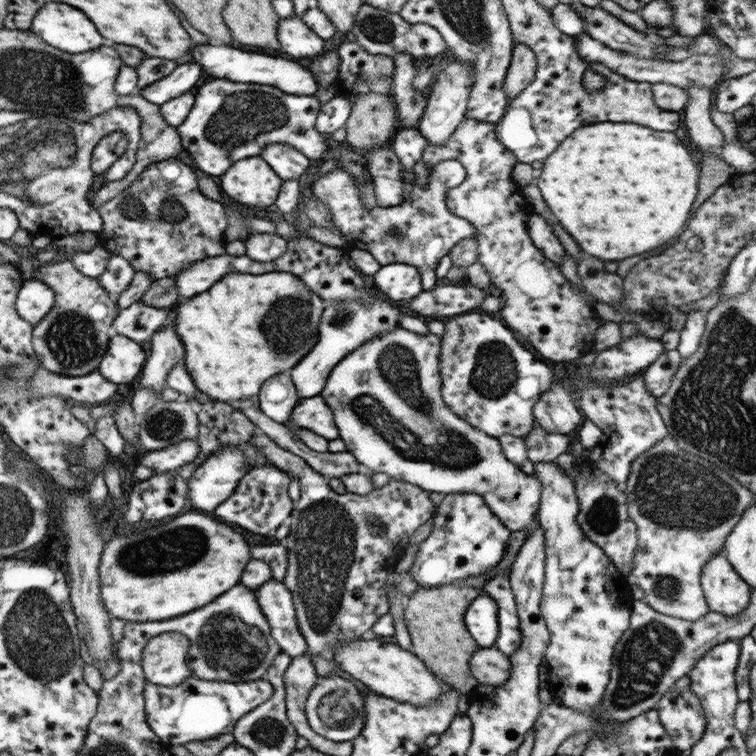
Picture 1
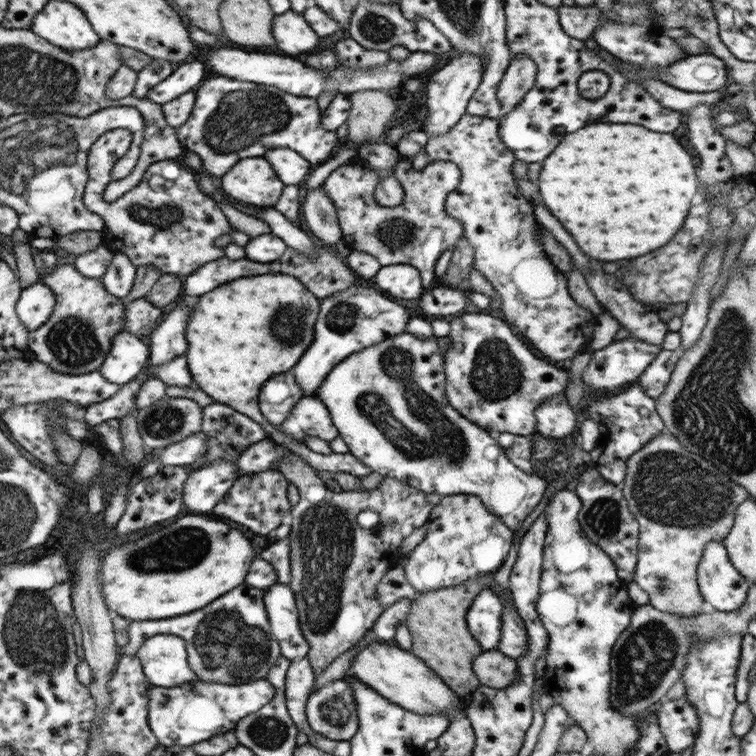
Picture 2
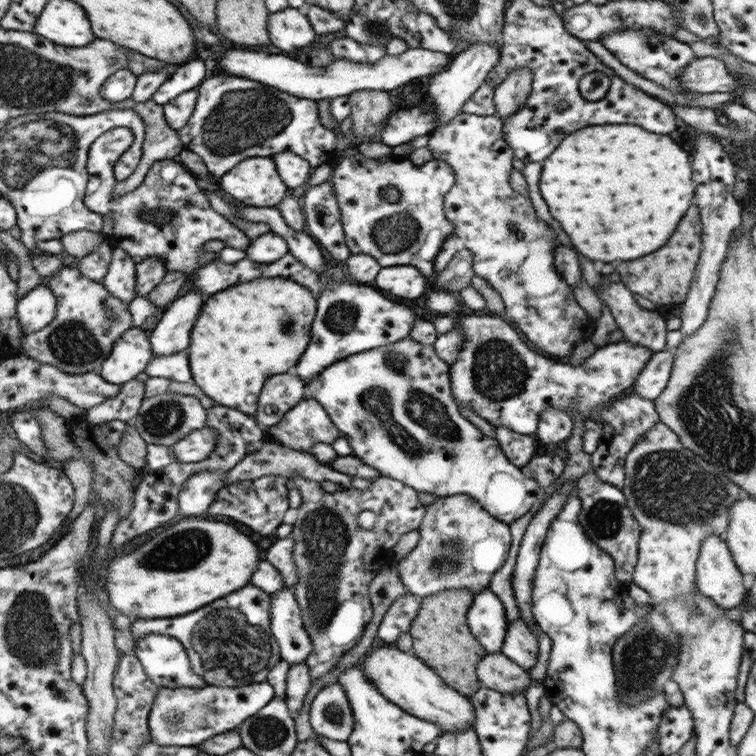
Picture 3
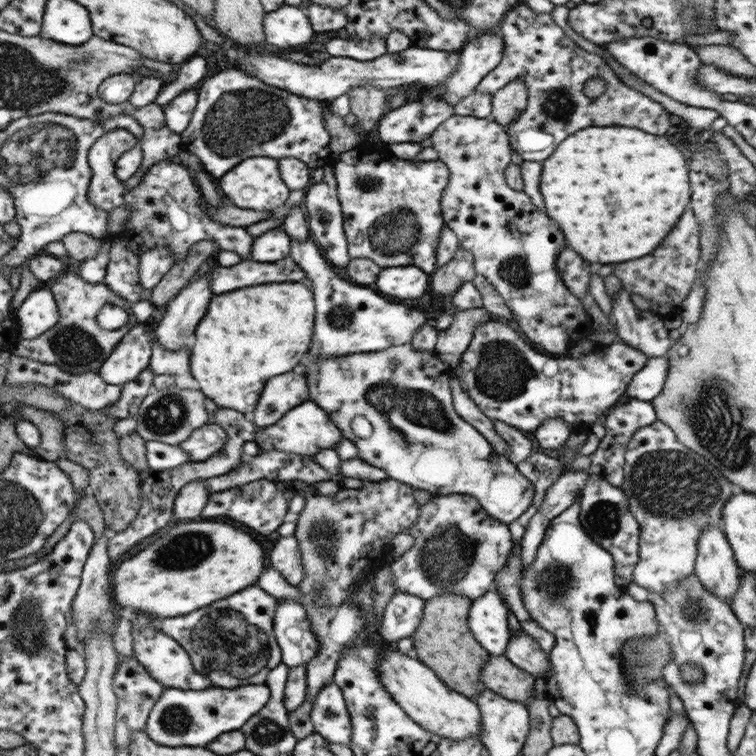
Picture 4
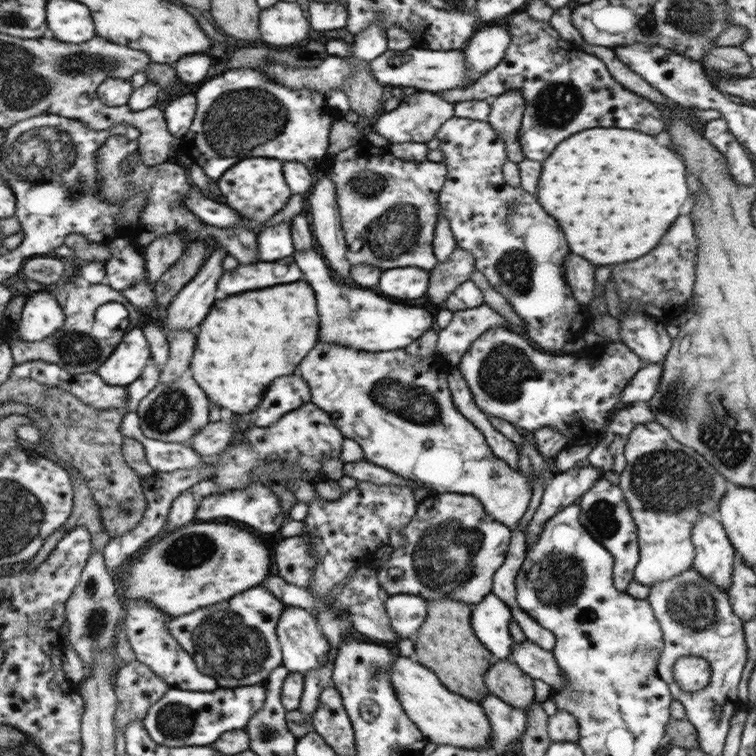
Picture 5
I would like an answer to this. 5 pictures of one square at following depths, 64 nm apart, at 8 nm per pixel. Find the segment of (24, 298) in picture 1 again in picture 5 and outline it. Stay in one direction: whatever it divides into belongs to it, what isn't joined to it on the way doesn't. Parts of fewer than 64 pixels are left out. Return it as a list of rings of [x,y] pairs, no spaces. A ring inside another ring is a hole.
[[[41,290],[27,298],[21,308],[17,336],[23,342],[39,342],[57,334],[63,326],[63,312],[53,294]]]

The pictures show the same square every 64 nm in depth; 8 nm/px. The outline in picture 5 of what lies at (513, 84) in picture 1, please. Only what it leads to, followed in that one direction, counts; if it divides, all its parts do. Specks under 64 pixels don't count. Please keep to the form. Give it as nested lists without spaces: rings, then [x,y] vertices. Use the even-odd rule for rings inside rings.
[[[507,90],[505,94],[493,98],[489,104],[491,104],[491,112],[487,116],[487,124],[491,124],[497,136],[503,140],[505,150],[507,150],[505,152],[507,162],[519,164],[521,160],[525,160],[519,140],[517,140],[521,118],[525,112],[523,96],[519,90]]]

